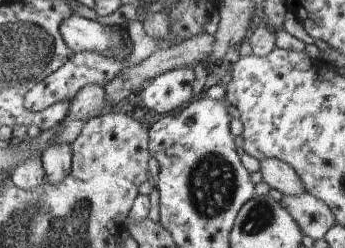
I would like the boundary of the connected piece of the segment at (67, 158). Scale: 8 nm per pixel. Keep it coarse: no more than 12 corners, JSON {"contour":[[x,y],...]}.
{"contour":[[70,144],[51,146],[40,158],[45,179],[63,183],[71,173]]}

